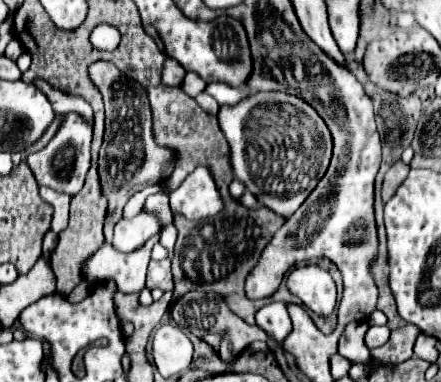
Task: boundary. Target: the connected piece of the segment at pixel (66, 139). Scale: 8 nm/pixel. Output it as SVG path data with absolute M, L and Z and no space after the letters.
M67 113L65 119L61 121L57 133L53 135L53 139L37 153L31 153L25 161L35 177L35 181L39 185L51 187L59 193L67 193L67 195L75 195L83 183L85 183L85 175L91 167L91 135L93 135L93 127L81 119L81 115L77 113Z

